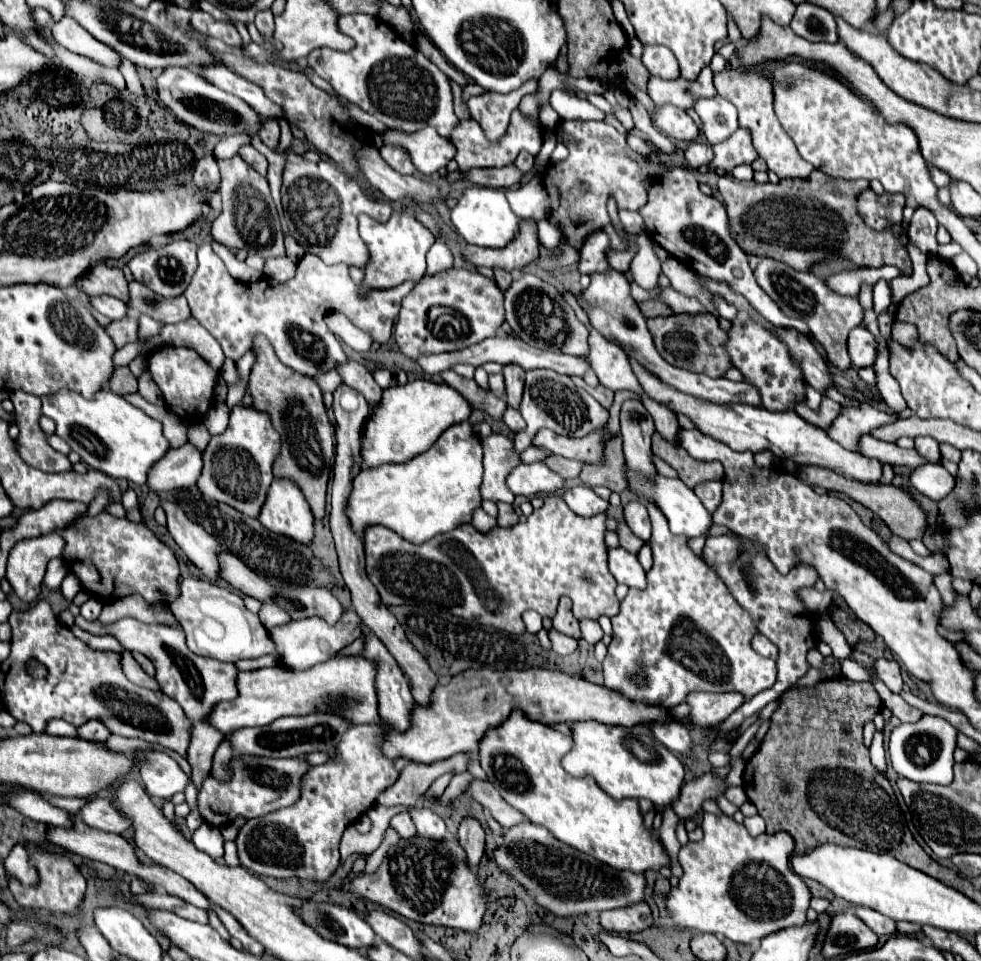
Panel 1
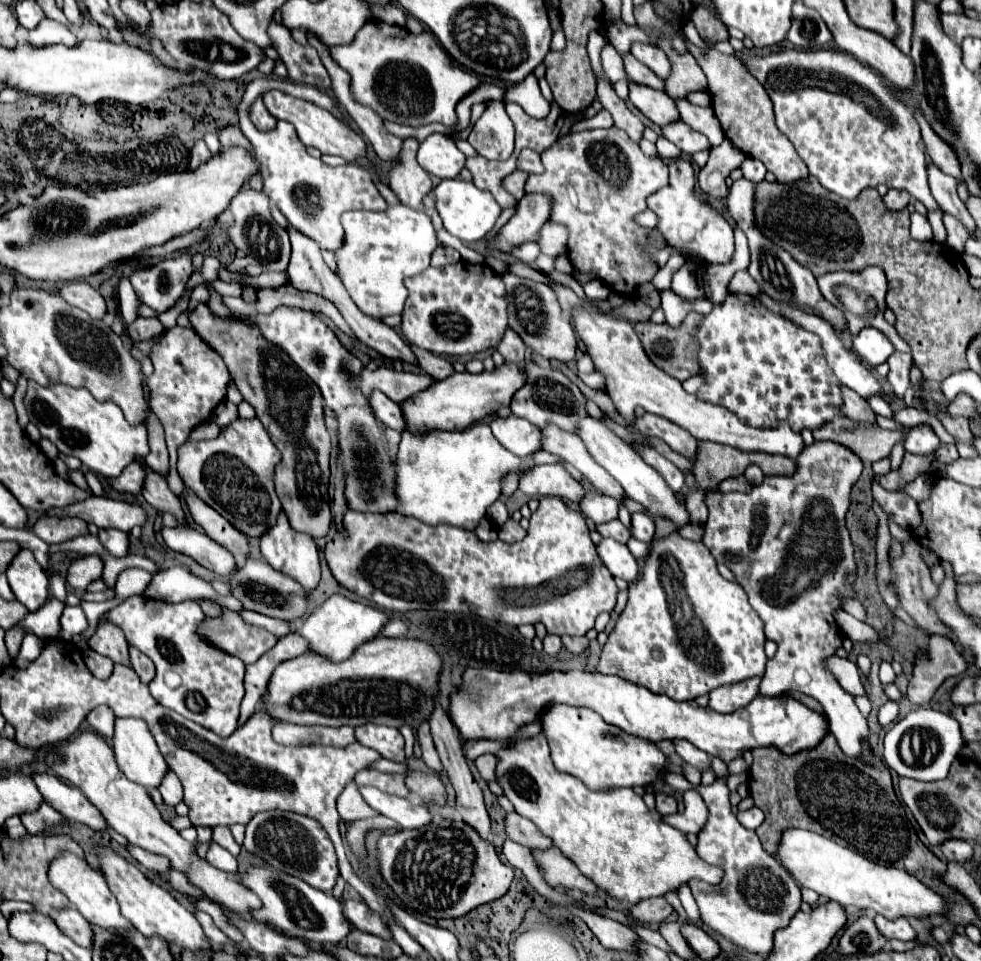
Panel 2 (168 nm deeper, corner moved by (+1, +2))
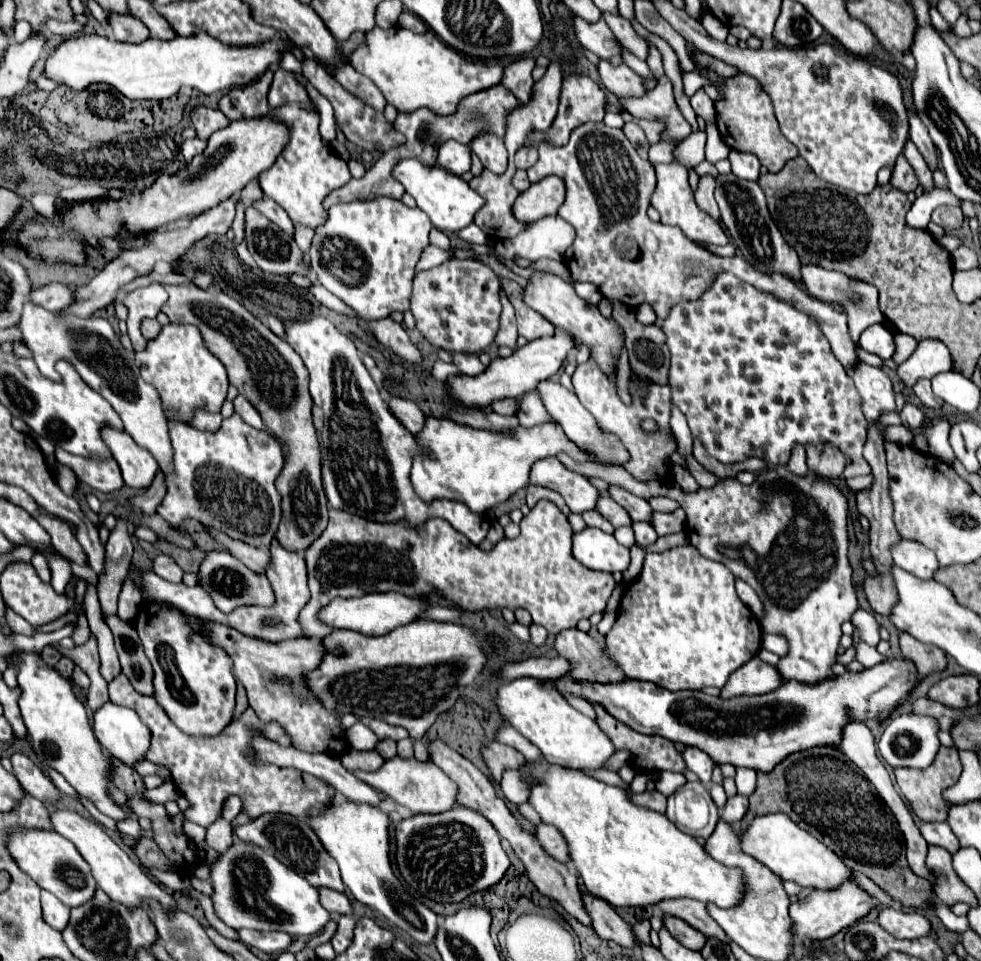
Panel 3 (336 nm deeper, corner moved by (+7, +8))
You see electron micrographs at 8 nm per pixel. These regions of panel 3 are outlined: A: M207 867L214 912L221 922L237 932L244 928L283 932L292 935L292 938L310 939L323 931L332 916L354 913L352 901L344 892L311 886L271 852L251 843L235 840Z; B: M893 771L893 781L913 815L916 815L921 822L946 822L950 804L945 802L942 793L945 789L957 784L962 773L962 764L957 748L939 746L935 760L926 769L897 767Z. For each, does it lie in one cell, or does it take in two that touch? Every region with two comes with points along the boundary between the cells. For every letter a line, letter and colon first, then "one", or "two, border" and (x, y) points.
A: two, border (318, 888), (318, 902), (334, 915)
B: one

